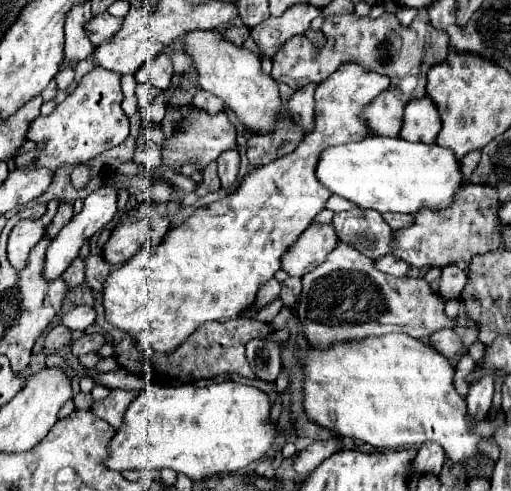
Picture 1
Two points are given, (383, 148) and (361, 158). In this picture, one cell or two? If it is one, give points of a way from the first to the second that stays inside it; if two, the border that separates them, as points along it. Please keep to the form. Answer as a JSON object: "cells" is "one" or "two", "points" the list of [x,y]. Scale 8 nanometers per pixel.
{"cells":"one","points":[[372,156]]}

